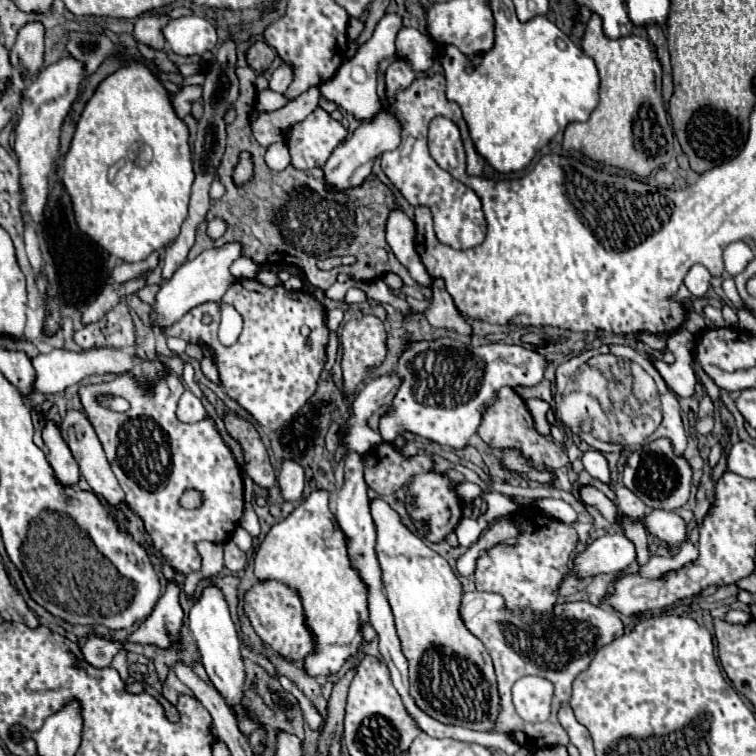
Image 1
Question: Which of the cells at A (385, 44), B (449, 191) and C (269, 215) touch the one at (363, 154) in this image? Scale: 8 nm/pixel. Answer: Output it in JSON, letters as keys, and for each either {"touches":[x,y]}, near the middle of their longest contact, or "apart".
{"A":{"touches":[374,117]},"B":{"touches":[399,128]},"C":{"touches":[344,190]}}

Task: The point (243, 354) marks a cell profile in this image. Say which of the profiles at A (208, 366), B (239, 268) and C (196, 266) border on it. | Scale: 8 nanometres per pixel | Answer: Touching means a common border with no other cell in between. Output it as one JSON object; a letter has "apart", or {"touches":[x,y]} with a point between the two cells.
{"A":{"touches":[217,369]},"B":{"touches":[245,278]},"C":{"touches":[200,304]}}

